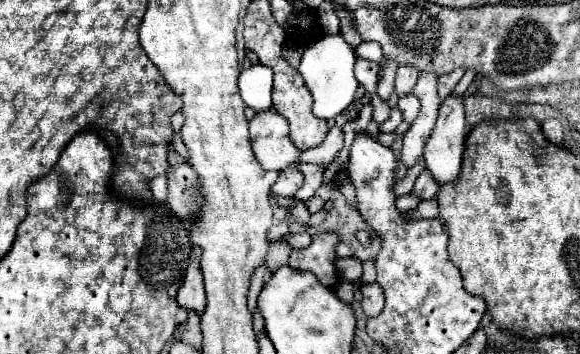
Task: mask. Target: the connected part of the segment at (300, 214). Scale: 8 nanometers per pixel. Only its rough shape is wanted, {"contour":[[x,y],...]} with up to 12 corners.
{"contour":[[303,202],[291,208],[295,222],[309,226],[309,210]]}

